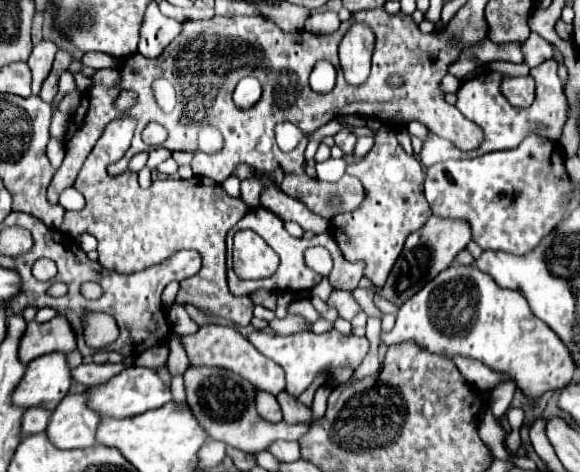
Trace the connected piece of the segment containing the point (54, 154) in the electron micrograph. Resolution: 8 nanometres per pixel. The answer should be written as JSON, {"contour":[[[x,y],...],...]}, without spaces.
{"contour":[[[50,137],[50,143],[48,143],[48,159],[52,161],[54,167],[60,167],[62,159],[64,159],[64,143],[56,137]]]}

